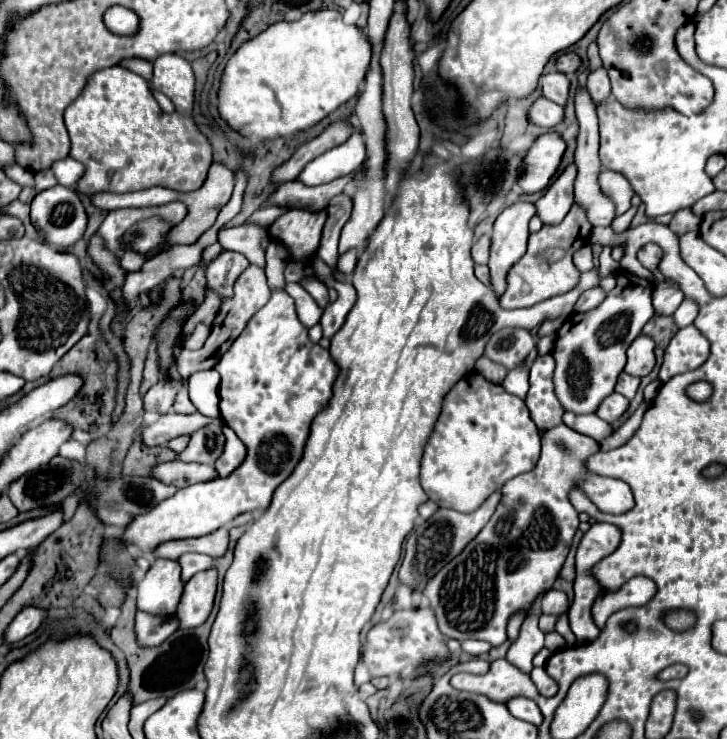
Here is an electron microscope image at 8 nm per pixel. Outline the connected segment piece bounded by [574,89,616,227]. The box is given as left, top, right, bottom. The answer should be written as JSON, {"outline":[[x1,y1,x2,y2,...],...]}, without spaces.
{"outline":[[586,89,576,91,576,117,580,121,580,133,578,133,578,147,576,147,576,155,574,155,574,165,578,169,576,181,574,181,574,205,582,207,586,211,588,221,592,225,606,227,612,223,616,213,614,213,612,199,608,195,604,195,598,185,598,175,602,171,602,165,598,159,598,117,596,117,596,107]]}

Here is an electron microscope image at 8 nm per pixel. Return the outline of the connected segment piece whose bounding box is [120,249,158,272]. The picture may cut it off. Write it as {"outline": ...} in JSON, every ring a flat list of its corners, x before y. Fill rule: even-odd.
{"outline":[[128,249,123,253,120,259,120,265,126,271,137,271,148,259,150,259,149,257,153,257,156,254,158,254,158,251,156,251,155,249,150,251,148,255,140,255,135,251],[136,255,139,256,139,258,136,258]]}

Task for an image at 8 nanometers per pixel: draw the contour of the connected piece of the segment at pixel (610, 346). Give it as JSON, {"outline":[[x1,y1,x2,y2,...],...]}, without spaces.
{"outline":[[622,273,616,275,616,277,618,277,618,285,608,293,606,301,600,307,596,307,594,311,588,311,588,313,572,315,562,325,562,329,558,331,558,341,556,341,556,347,554,347,554,353,552,353,554,359,556,359,554,385,556,385,556,395,558,395,558,399,560,399,560,403,566,411,594,413,598,409,602,399,608,397,614,391,616,379,626,365,626,349,640,335,646,321,654,315,654,307,652,307,652,301,650,301,652,283,644,281,644,279,632,279,630,283,624,285]]}

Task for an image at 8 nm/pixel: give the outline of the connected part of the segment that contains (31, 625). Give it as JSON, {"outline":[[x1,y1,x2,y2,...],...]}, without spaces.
{"outline":[[24,607,16,619,10,623,10,627,6,629,6,643,16,643,28,635,32,635,44,621,44,609,40,607]]}

